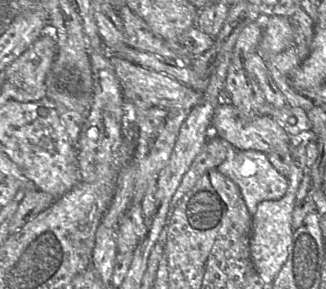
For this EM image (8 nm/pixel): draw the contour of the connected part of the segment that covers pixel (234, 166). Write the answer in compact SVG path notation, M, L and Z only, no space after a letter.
M234 151L234 155L229 156L217 169L238 186L252 214L260 202L282 198L289 186L288 179L275 169L268 156L258 151Z

